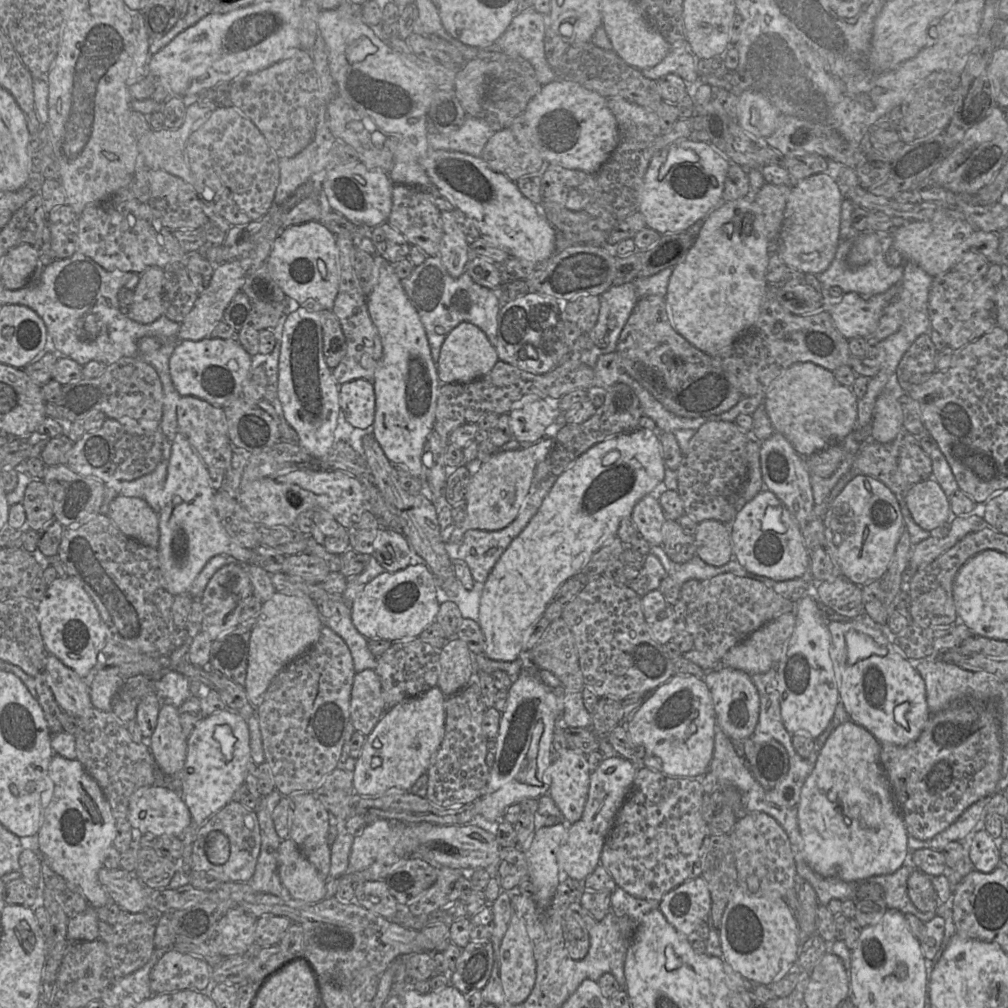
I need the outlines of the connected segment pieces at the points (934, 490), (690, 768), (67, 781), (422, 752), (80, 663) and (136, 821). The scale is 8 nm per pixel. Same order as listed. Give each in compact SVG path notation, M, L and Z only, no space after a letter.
M932 477L910 485L905 503L914 521L924 530L952 523L949 498Z
M674 674L650 693L626 729L640 750L643 766L673 777L701 780L713 757L715 726L716 715L704 679Z
M53 754L50 762L50 777L54 783L52 799L45 810L42 825L37 834L39 855L49 867L70 884L78 886L89 905L95 909L106 906L110 898L98 881L98 871L102 867L106 851L113 845L116 835L116 818L101 787L77 759L67 759Z
M434 687L385 711L373 731L366 736L361 755L356 759L352 780L357 795L375 796L393 788L410 791L419 777L427 773L444 738L446 698L438 687Z
M57 577L37 602L37 611L40 633L47 652L90 683L99 661L99 653L106 643L106 627L93 600L72 577Z
M166 785L137 789L130 797L127 819L141 833L180 837L191 823L191 815L181 793Z

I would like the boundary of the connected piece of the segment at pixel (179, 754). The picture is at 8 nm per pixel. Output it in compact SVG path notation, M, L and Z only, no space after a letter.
M164 702L159 710L157 725L149 739L145 739L156 766L167 776L178 776L183 769L187 737L180 722L179 711Z

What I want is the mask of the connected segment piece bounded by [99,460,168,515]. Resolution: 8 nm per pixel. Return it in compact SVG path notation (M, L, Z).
M162 460L154 471L135 480L114 480L105 483L100 513L107 515L110 502L117 496L140 498L158 514L165 506L164 483L168 460Z

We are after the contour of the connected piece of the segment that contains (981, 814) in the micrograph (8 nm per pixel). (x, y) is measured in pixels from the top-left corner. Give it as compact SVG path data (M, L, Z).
M983 798L973 803L948 828L929 840L918 840L909 836L908 848L910 852L923 848L942 851L948 843L967 841L978 828L982 827L987 813L988 799Z

